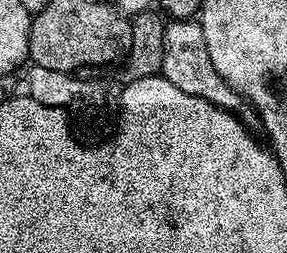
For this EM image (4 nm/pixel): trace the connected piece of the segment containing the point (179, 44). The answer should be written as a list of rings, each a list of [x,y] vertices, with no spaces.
[[[172,20],[164,27],[164,55],[162,56],[162,68],[160,74],[179,88],[182,92],[190,92],[190,96],[198,96],[206,100],[211,106],[217,106],[223,110],[231,110],[245,126],[252,128],[257,125],[258,119],[253,107],[245,102],[222,76],[218,76],[218,68],[210,64],[210,52],[206,52],[206,36],[202,36],[202,28],[196,20]]]

